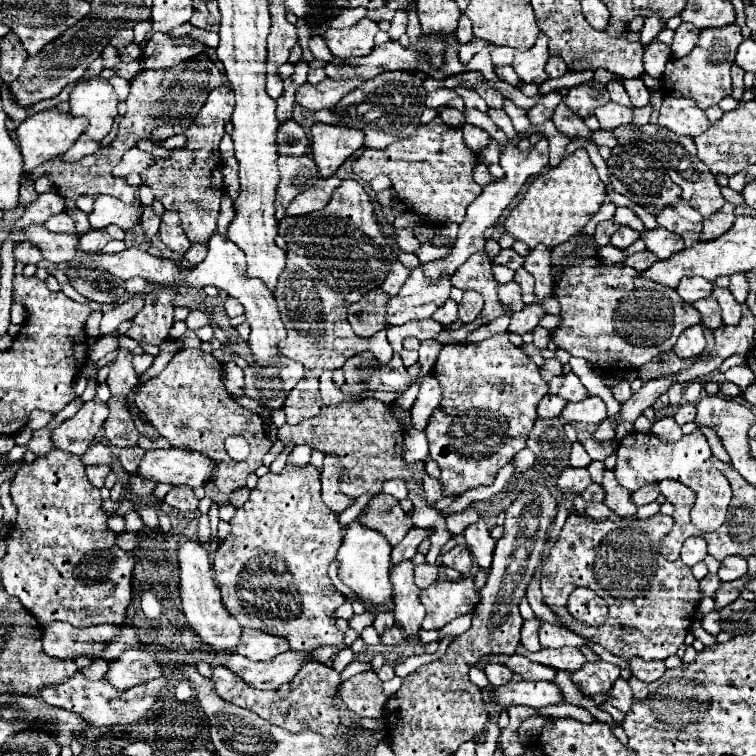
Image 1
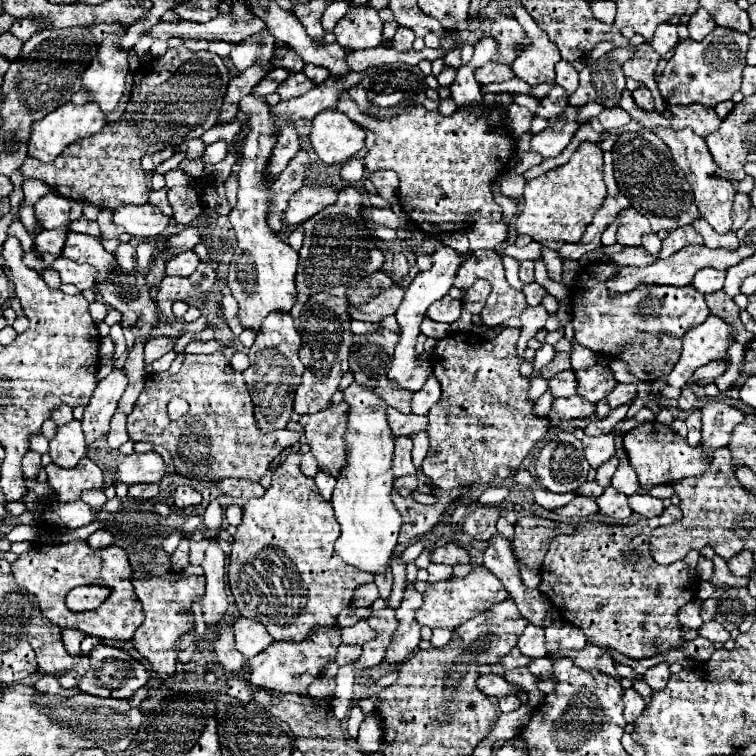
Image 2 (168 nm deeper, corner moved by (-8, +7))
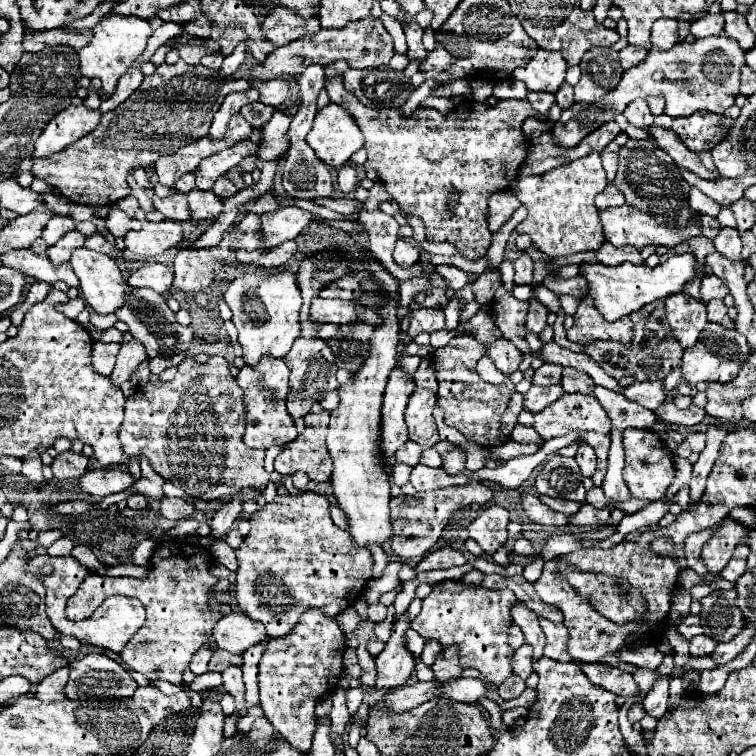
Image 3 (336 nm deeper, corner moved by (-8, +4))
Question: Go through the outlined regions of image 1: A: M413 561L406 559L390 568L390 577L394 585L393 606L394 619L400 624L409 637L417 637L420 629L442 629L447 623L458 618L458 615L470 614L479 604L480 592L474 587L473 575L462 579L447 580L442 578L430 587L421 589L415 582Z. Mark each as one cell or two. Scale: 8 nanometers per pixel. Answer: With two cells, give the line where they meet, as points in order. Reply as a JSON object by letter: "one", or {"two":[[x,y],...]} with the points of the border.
{"A":{"two":[[422,589],[419,592],[419,601],[425,609],[424,616],[420,622],[422,628]]}}

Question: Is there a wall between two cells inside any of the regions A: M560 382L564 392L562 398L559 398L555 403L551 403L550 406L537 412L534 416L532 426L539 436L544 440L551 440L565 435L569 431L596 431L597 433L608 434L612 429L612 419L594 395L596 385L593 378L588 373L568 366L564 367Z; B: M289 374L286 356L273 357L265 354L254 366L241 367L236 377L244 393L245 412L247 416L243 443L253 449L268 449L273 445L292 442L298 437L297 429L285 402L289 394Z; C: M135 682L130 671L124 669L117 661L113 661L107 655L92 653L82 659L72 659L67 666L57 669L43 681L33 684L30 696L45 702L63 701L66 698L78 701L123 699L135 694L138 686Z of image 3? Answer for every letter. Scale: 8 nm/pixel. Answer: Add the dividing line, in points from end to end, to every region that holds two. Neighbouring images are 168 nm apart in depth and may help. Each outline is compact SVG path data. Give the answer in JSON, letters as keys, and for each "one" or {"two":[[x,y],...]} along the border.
{"A":{"two":[[564,392],[579,392],[593,394]]},"B":"one","C":{"two":[[68,663],[69,677],[64,687],[64,695],[66,697]]}}

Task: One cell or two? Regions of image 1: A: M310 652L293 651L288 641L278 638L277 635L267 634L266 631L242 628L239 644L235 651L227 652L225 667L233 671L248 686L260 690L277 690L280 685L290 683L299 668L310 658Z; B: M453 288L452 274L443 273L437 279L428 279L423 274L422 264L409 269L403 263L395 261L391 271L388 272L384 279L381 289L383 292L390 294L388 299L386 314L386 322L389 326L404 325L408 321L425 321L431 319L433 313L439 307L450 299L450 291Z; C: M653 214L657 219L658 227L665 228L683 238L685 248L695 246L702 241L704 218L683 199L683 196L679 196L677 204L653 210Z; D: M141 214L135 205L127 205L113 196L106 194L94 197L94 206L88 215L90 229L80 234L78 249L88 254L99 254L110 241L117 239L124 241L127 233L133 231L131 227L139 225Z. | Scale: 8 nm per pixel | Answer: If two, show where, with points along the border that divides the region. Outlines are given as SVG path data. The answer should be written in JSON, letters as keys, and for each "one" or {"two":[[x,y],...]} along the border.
{"A":{"two":[[289,650],[287,649],[266,661],[253,660],[235,651]]},"B":{"two":[[412,270],[398,292],[391,295]]},"C":"one","D":{"two":[[90,228],[118,225],[126,233]]}}

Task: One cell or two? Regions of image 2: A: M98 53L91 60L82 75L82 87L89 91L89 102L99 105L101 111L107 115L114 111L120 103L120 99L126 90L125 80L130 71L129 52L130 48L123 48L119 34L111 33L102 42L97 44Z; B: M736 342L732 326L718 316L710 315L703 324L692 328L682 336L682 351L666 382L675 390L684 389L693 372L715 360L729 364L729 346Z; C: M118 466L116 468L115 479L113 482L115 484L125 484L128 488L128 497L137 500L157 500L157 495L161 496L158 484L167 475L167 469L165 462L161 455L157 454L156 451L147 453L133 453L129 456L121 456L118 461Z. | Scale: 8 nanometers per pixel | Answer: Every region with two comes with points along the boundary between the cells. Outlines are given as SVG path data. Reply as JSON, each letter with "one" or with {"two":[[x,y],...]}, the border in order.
{"A":"one","B":"one","C":{"two":[[157,485],[155,483],[134,483],[128,486]]}}

